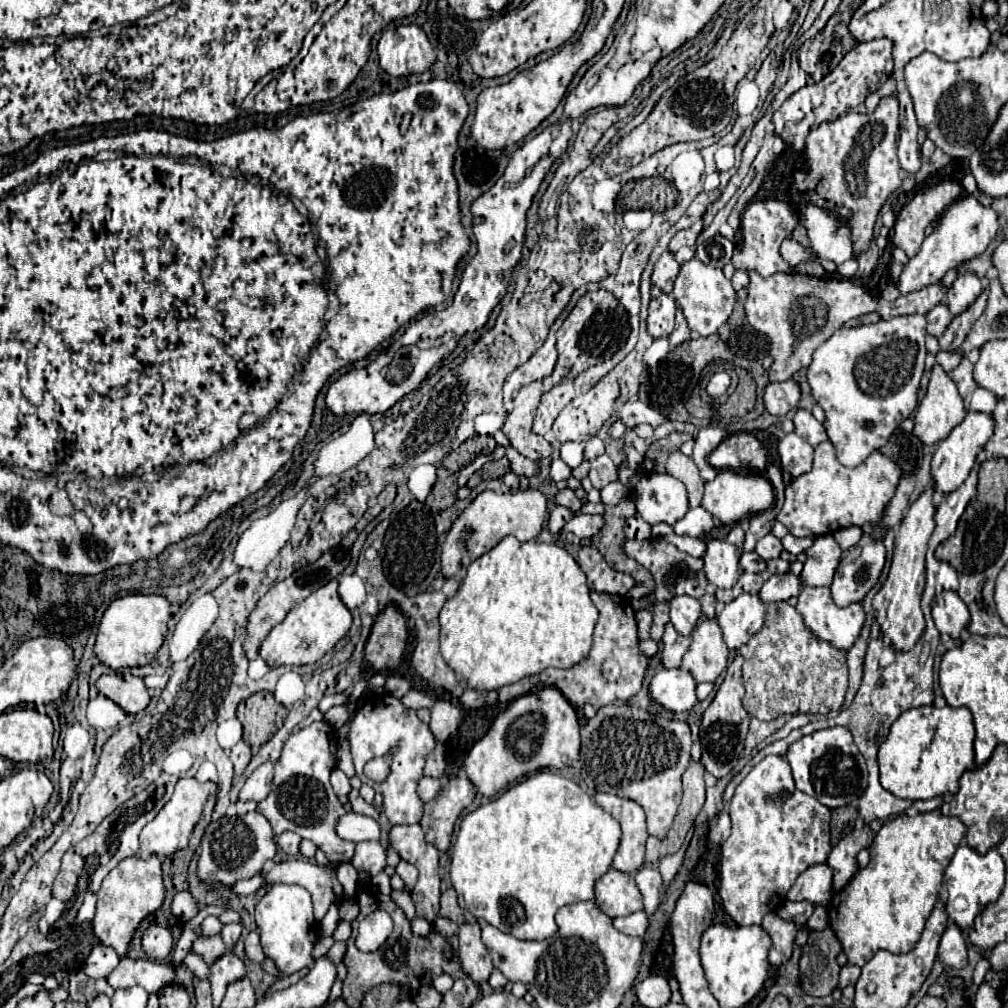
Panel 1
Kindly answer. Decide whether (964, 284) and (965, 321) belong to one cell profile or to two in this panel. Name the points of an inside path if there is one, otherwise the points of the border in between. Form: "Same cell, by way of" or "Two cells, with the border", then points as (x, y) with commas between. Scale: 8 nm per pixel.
Two cells, with the border (954, 316), (963, 313), (971, 303), (975, 302), (975, 299), (979, 297), (984, 289)

